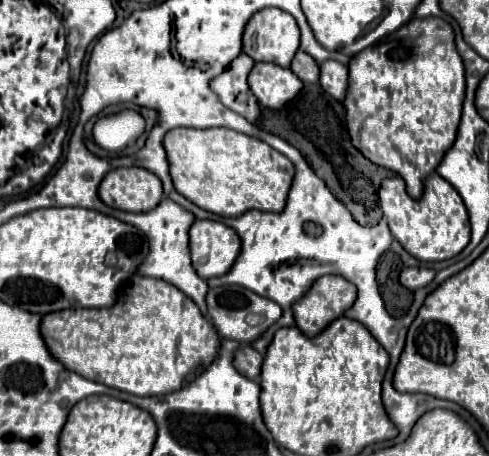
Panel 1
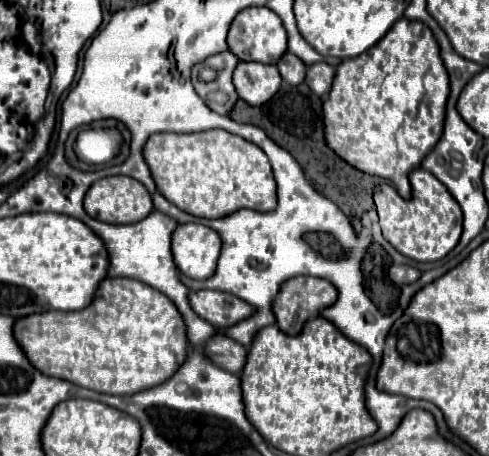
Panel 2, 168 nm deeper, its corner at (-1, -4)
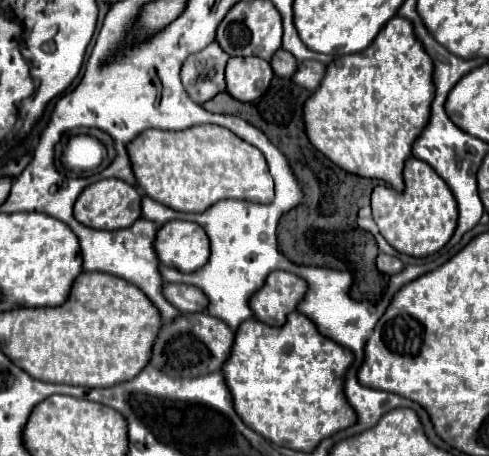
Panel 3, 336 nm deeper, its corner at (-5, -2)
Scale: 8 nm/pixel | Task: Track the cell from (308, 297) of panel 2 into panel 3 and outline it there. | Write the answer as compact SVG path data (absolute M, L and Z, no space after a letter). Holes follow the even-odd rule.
M274 270L266 276L264 286L250 296L250 310L256 320L268 326L282 326L304 294L306 282L302 278L284 270Z

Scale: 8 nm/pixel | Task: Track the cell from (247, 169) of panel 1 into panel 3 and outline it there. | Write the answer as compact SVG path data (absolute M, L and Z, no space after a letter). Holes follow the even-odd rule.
M198 124L178 132L164 132L164 130L144 130L128 144L128 156L132 164L132 172L136 176L138 188L144 190L146 196L162 202L164 206L180 212L204 212L218 200L238 198L248 202L268 204L274 198L274 182L268 172L268 164L264 154L254 148L252 144L244 142L242 138L234 136L228 128L216 124Z

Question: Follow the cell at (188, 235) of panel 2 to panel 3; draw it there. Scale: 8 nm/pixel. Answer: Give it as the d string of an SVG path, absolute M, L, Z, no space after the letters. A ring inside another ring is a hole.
M170 220L158 228L154 250L164 266L180 272L194 272L208 262L210 242L206 232L186 220Z

